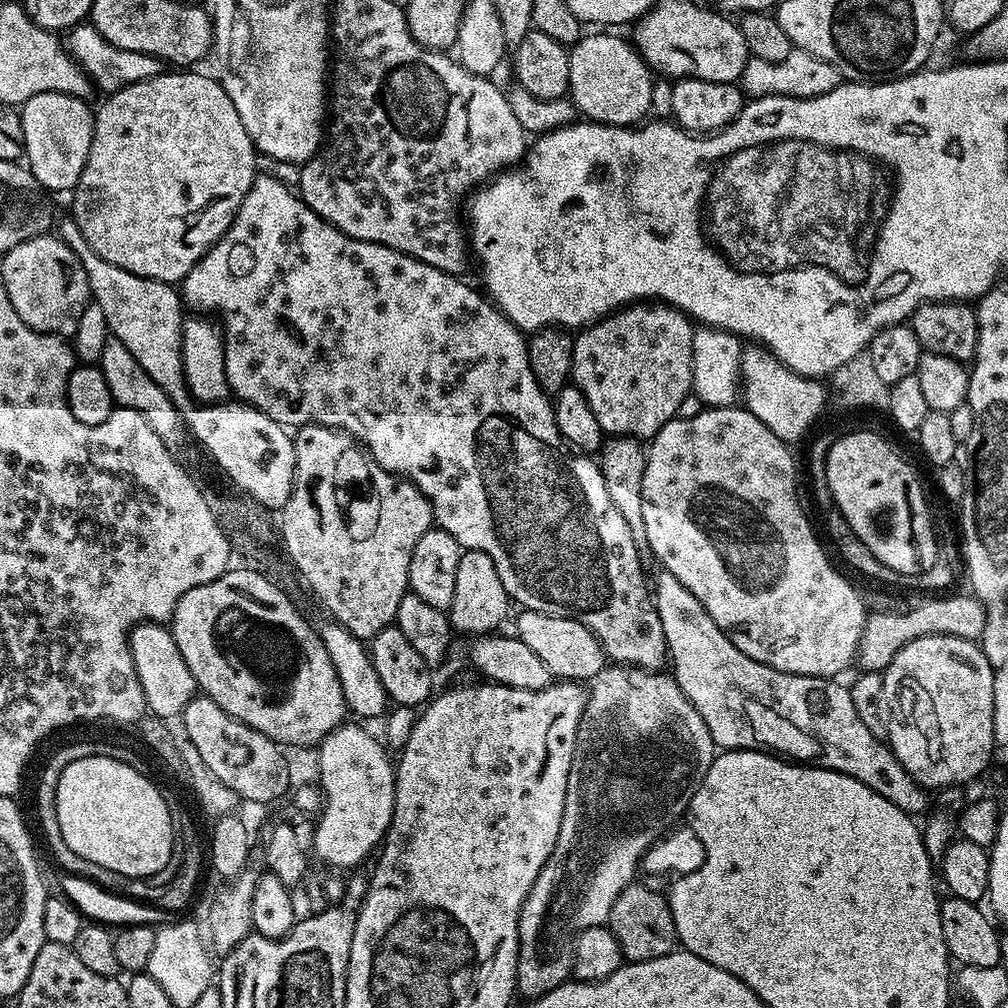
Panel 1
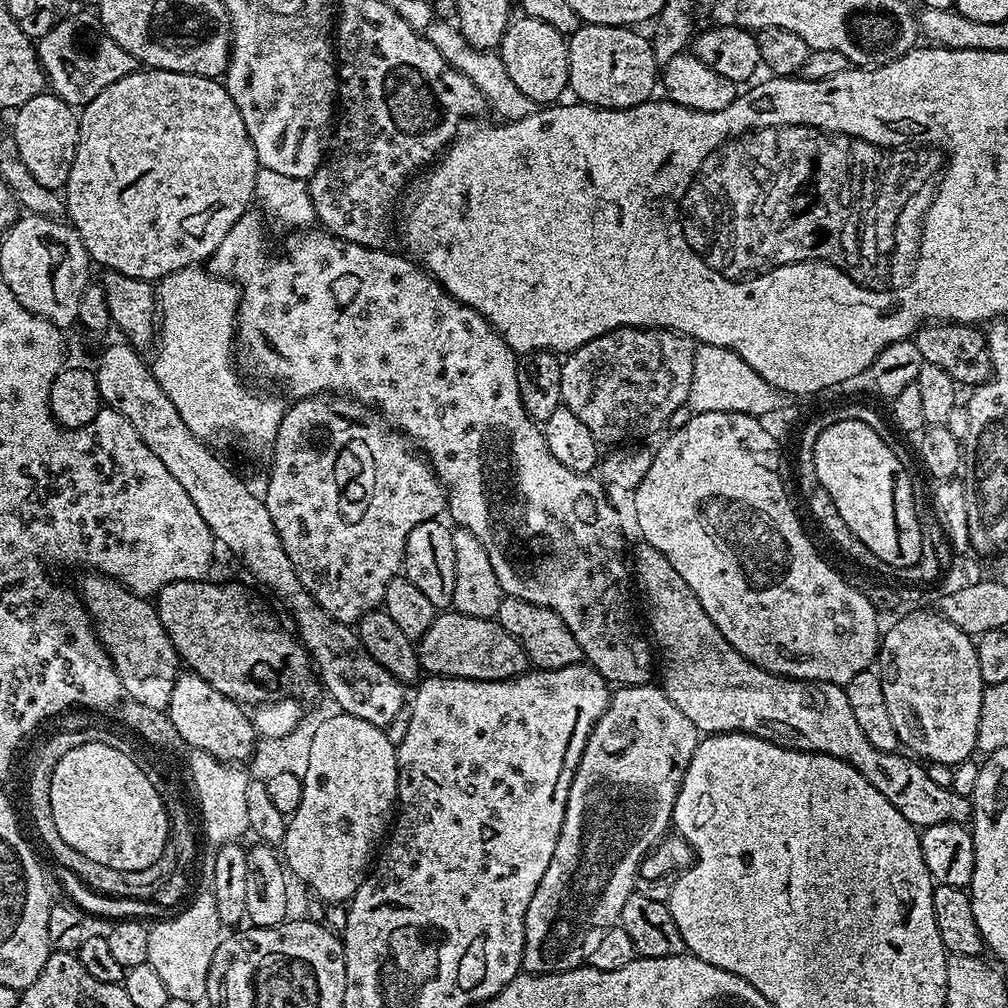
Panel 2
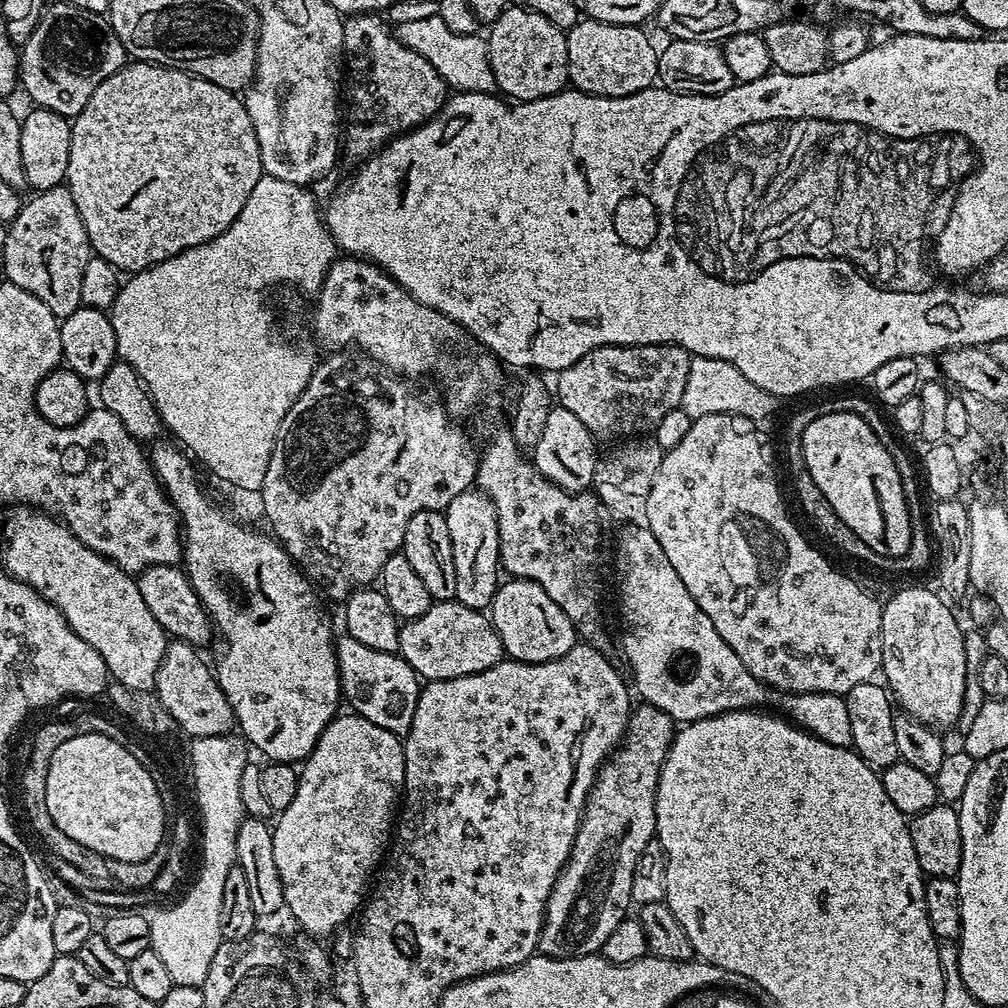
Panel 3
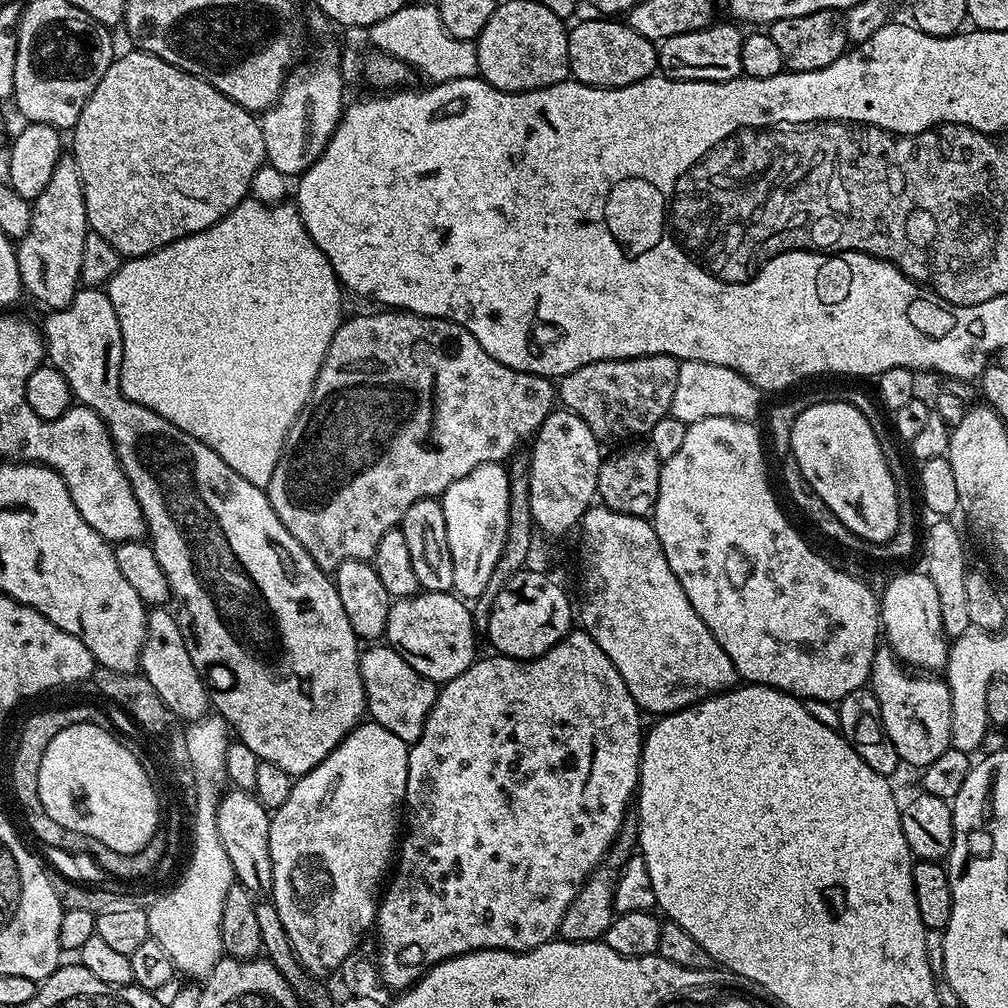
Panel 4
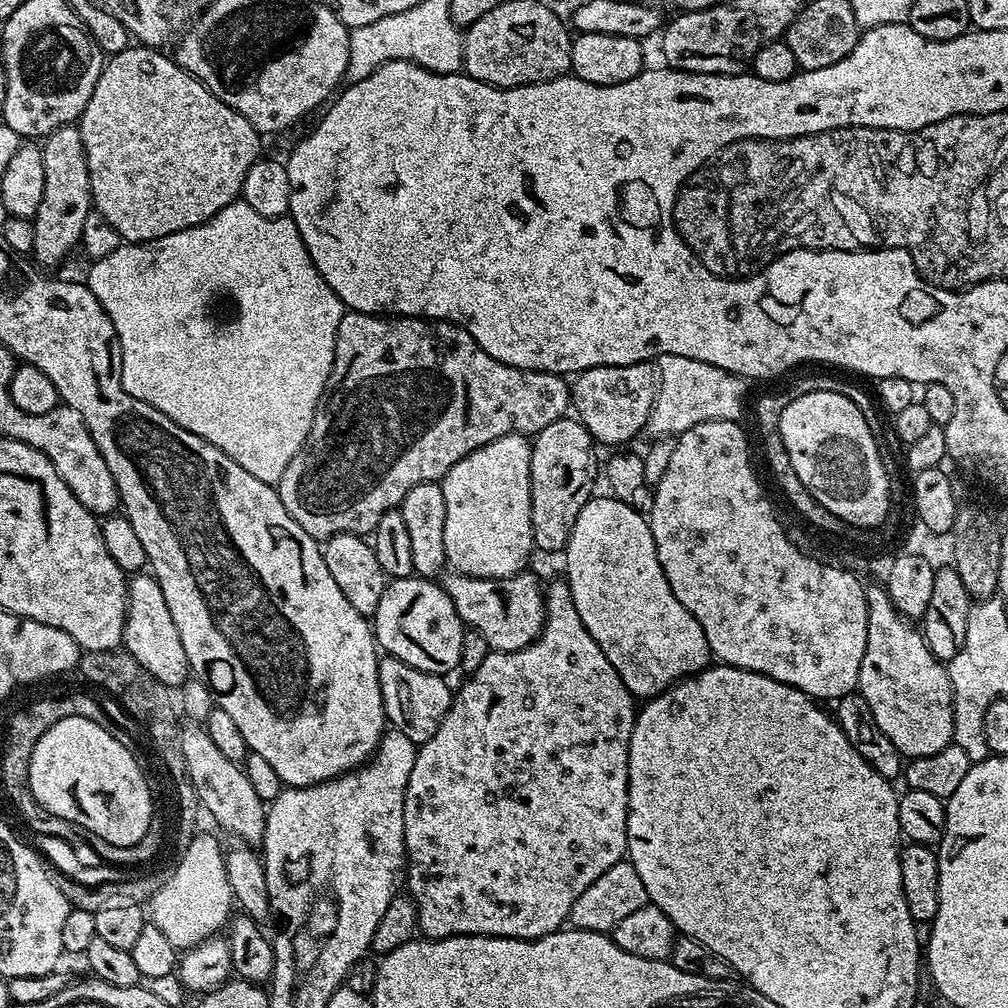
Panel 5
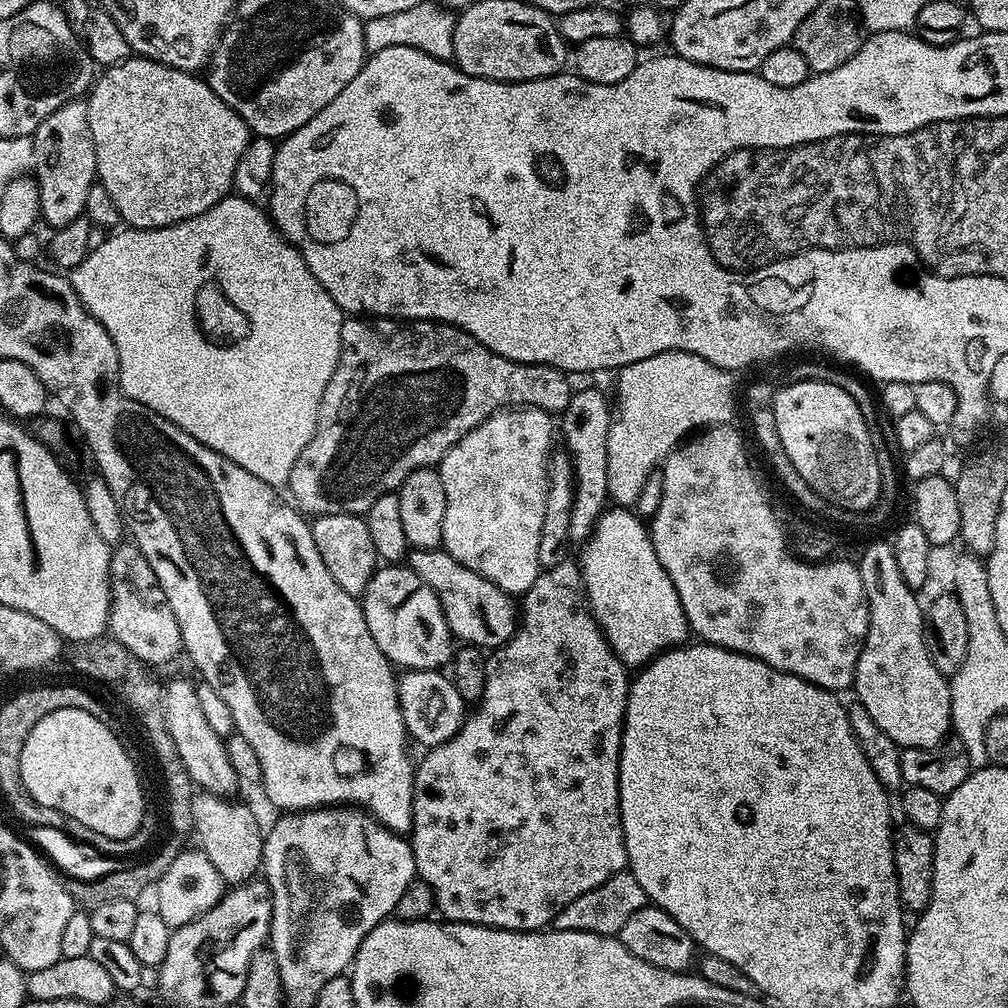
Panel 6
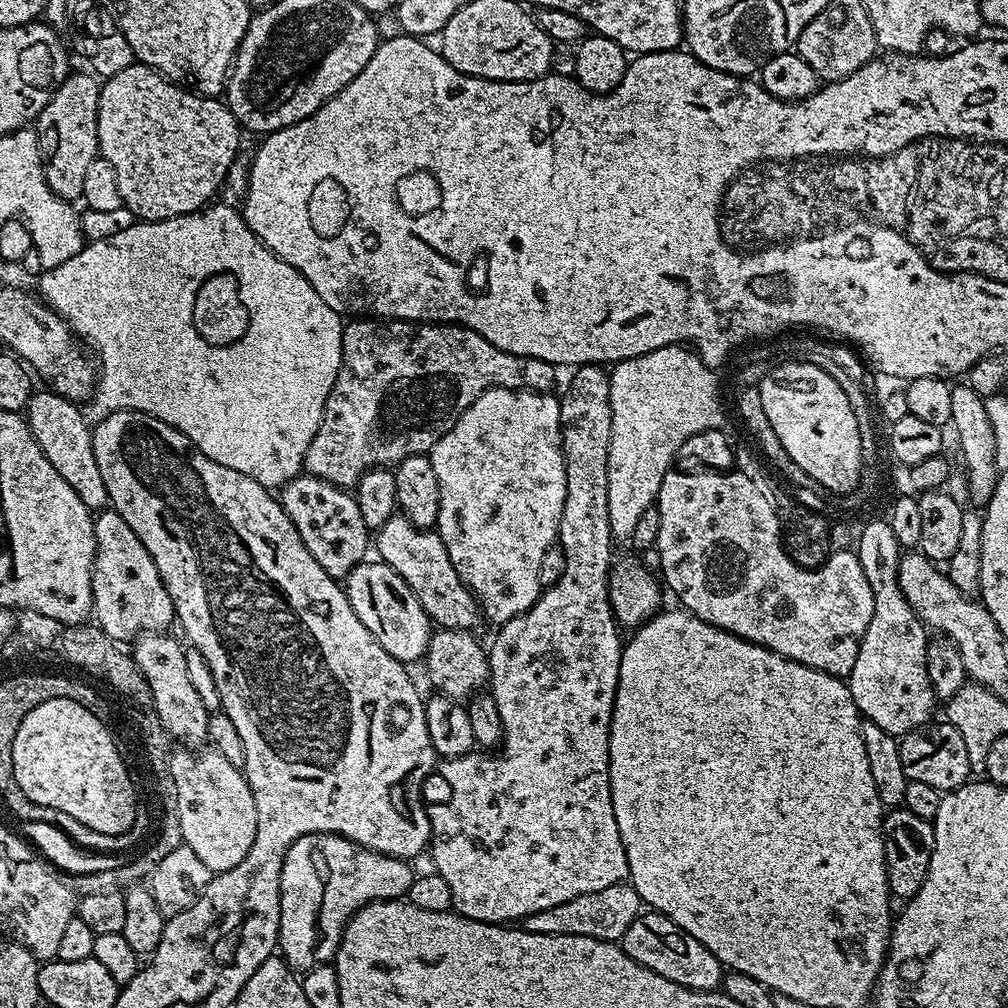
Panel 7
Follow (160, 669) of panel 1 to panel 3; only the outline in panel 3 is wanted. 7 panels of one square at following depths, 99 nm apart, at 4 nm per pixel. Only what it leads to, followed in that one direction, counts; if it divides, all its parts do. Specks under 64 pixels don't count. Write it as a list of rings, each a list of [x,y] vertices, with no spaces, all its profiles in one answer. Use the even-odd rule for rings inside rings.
[[[12,506],[7,512],[4,536],[8,541],[4,544],[2,566],[8,571],[8,575],[21,580],[23,584],[29,584],[63,614],[74,634],[78,634],[82,642],[90,642],[90,646],[94,646],[94,650],[102,654],[102,662],[106,662],[109,677],[115,683],[130,686],[130,690],[153,691],[170,637],[158,618],[150,614],[150,606],[146,606],[135,579],[113,560],[107,560],[102,554],[90,550],[90,546],[86,546],[75,536],[63,520],[31,506]]]

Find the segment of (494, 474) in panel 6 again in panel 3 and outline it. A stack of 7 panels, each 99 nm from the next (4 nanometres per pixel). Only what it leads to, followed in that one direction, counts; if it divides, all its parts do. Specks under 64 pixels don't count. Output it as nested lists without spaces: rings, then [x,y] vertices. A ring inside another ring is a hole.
[[[469,490],[458,494],[458,498],[454,498],[454,502],[450,502],[450,506],[443,511],[444,517],[446,518],[446,530],[450,530],[450,546],[454,546],[454,574],[458,574],[458,586],[456,587],[456,600],[459,604],[465,604],[471,608],[478,608],[481,610],[487,609],[491,605],[492,600],[496,596],[496,589],[498,587],[498,579],[496,580],[496,568],[501,567],[500,563],[500,539],[498,538],[498,522],[496,521],[496,511],[494,506],[488,500],[488,497],[481,494],[476,490]]]

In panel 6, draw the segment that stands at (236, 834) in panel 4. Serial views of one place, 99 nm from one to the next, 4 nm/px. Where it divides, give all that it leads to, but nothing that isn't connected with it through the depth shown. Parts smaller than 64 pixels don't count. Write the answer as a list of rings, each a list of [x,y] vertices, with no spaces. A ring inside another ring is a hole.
[[[188,678],[179,679],[167,681],[164,690],[166,726],[170,730],[170,738],[174,738],[174,746],[178,746],[178,758],[182,758],[182,766],[186,766],[188,777],[200,792],[231,797],[235,793],[232,791],[238,788],[238,781],[234,766],[230,766],[230,758],[226,758],[225,737],[214,734],[213,728],[206,722],[193,681]]]

